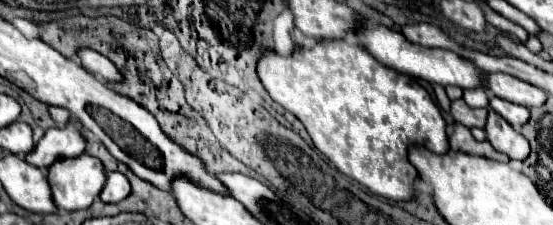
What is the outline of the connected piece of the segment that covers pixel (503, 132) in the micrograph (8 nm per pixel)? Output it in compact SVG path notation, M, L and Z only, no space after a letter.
M489 110L485 132L487 132L487 140L491 142L491 146L493 146L497 152L507 154L511 160L523 162L523 160L529 156L529 142L527 142L519 132L515 132L501 116L499 116L497 112L493 112L493 110Z

